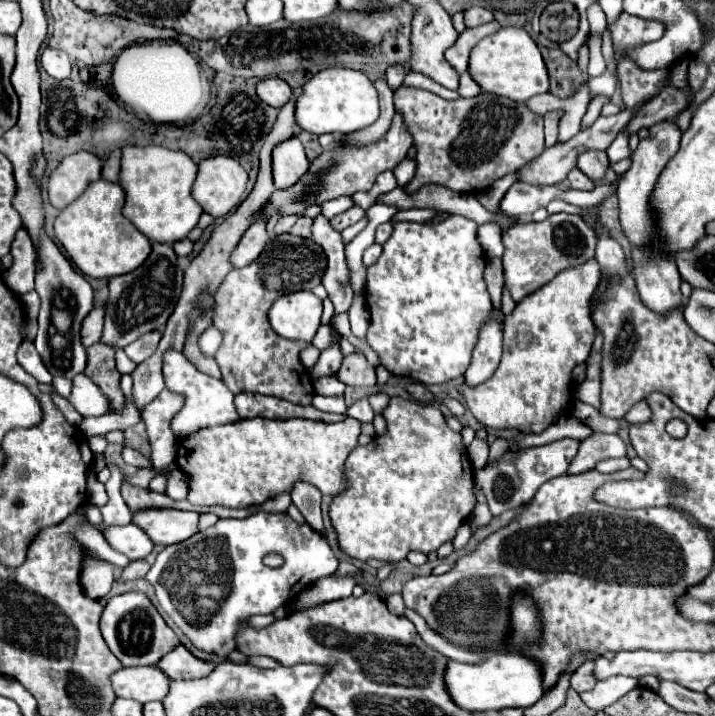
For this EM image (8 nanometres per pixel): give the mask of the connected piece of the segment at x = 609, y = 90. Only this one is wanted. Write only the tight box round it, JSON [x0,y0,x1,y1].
[587,72,617,100]

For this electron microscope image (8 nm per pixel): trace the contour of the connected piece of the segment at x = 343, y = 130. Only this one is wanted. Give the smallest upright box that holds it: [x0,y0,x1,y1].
[295,68,377,134]

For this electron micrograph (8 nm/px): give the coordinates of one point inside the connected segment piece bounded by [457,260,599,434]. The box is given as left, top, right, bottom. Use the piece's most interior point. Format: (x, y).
(548, 333)

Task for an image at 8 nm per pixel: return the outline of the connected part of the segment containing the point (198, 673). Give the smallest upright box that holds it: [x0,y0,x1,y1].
[155,646,215,680]

